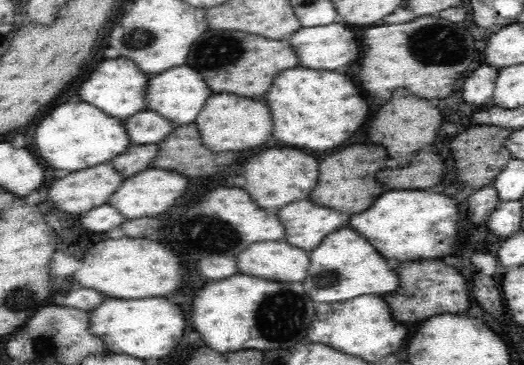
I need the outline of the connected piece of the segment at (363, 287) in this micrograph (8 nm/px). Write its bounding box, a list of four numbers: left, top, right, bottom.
[304,227,398,304]

